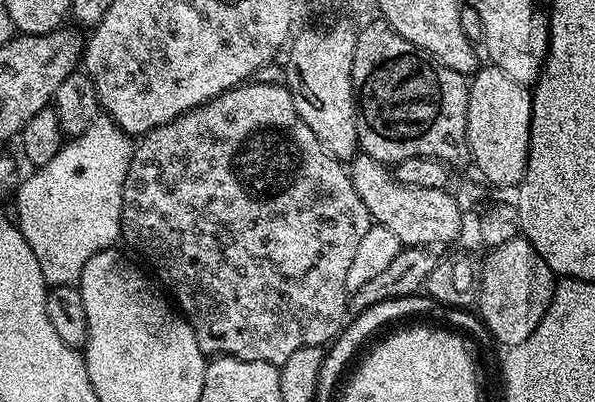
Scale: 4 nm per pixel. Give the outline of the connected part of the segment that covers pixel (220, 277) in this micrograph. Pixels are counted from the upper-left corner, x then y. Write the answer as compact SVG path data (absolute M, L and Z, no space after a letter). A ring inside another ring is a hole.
M258 81L226 90L211 102L205 102L181 114L176 120L141 135L139 142L142 143L133 147L130 167L122 185L120 238L123 243L126 241L128 245L142 250L146 257L145 265L151 271L158 270L157 281L169 291L177 309L188 319L203 354L240 360L264 360L281 368L284 360L288 360L296 348L325 347L342 333L348 321L348 268L356 256L356 248L364 232L368 232L372 225L372 219L368 208L364 208L364 200L360 200L360 196L356 196L356 188L352 188L347 167L331 156L322 147L320 140L316 140L312 128L300 120L300 112L296 112L296 104L292 104L292 96L285 85Z

